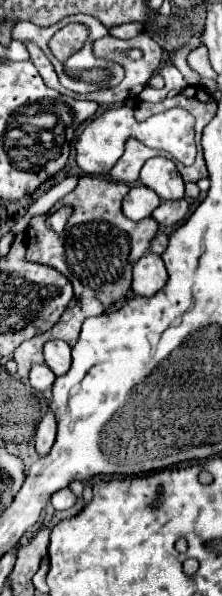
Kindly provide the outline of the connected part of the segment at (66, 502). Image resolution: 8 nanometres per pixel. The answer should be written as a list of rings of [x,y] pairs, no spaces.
[[[69,488],[55,492],[53,498],[51,498],[51,504],[53,504],[55,510],[69,510],[75,502],[77,502],[77,498],[75,498],[75,494]]]

